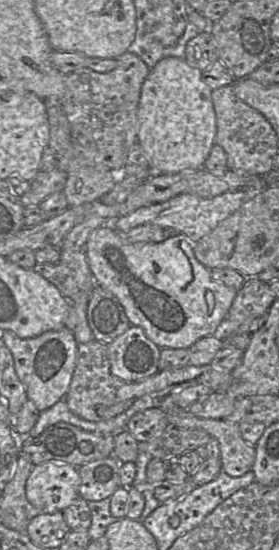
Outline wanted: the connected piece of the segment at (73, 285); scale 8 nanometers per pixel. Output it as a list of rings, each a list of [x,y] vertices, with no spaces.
[[[63,248],[59,250],[58,263],[36,264],[34,271],[55,285],[69,302],[87,304],[96,284],[85,252]]]

